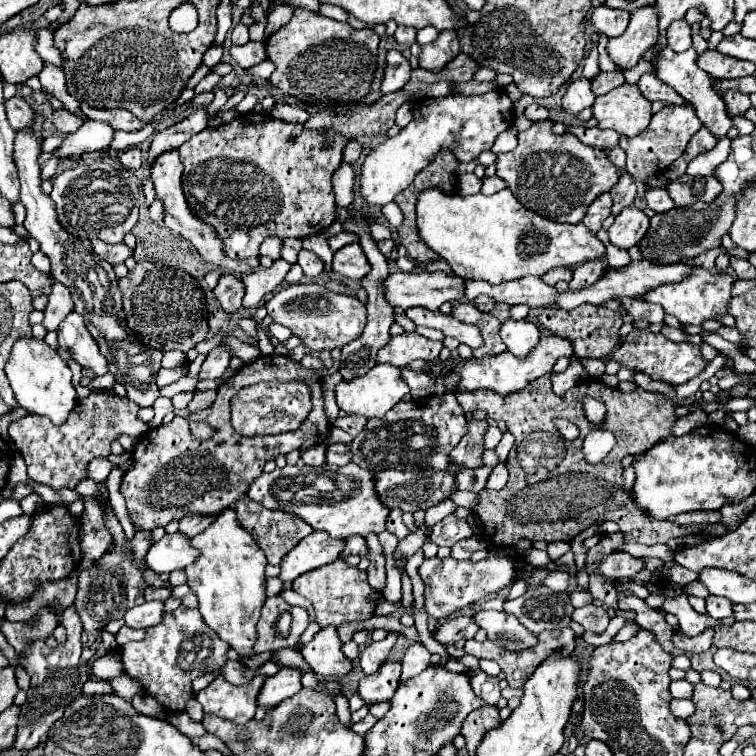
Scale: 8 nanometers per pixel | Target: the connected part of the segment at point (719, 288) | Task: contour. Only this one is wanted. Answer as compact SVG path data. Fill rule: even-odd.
M693 267L693 271L683 281L665 283L665 285L649 289L645 293L645 301L661 305L665 313L675 315L685 325L701 325L701 321L705 319L715 319L717 315L727 313L727 303L731 299L731 287L733 287L733 277L729 273L723 273L719 269Z

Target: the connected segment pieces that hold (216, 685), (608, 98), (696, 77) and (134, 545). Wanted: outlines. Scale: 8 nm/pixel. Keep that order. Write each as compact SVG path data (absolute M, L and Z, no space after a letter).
M221 675L203 691L197 693L197 701L203 705L205 715L217 715L235 725L243 725L253 719L257 711L257 695L265 683L265 675L255 675L247 685L235 687Z
M629 83L597 97L593 105L593 117L599 121L599 127L613 129L625 137L635 137L647 129L651 115L651 101L641 95L637 85Z
M665 47L663 51L655 51L655 49L649 49L643 59L655 59L655 69L657 69L657 77L661 81L665 81L669 87L673 87L685 101L689 101L695 111L697 111L697 117L703 121L703 127L707 127L715 139L723 139L727 135L727 131L731 129L731 119L727 117L727 111L725 111L725 103L723 99L713 91L713 83L709 79L709 75L705 71L701 71L695 63L697 59L697 53L695 49L687 49L683 53L675 53L671 51L669 47Z
M135 527L135 537L127 539L127 547L121 549L119 545L111 545L101 559L97 559L97 565L91 569L83 569L79 573L79 587L77 587L77 597L73 601L75 611L81 617L83 629L85 631L101 631L109 621L113 619L123 619L125 611L131 607L141 605L143 599L143 589L147 587L147 581L143 577L143 569L147 563L143 561L143 555L151 549L153 535L151 531Z

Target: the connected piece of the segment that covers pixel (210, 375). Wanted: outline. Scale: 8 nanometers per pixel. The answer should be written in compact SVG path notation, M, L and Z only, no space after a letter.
M223 345L209 351L209 355L207 355L207 359L205 359L203 367L201 367L199 379L219 379L225 373L225 369L229 367L231 357L233 357L231 349L223 347Z

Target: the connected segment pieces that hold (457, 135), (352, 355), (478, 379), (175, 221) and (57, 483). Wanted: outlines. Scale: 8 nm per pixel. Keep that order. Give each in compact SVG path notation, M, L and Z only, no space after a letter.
M503 91L485 95L447 95L437 99L417 99L413 105L411 123L399 131L399 135L377 146L363 161L361 171L361 195L371 205L385 205L405 191L415 175L425 169L441 149L449 149L461 163L469 163L479 157L481 151L489 151L499 133L511 127L513 103Z
M349 209L349 221L357 221L357 223L343 223L343 231L351 231L359 237L359 245L365 253L365 257L369 259L369 265L371 265L371 271L369 275L361 281L363 283L363 289L367 291L367 325L365 325L365 331L359 339L351 341L347 347L343 347L343 353L341 353L341 365L339 365L339 373L343 377L343 381L353 381L355 377L361 377L365 375L369 369L373 369L377 365L377 351L381 347L385 347L391 339L389 335L389 329L391 325L395 323L395 309L391 307L391 303L385 299L385 279L389 277L389 267L387 267L387 259L385 255L377 249L377 241L373 239L371 235L371 223L373 223L373 217L369 215L363 215L355 209Z
M541 335L541 341L525 359L515 357L511 351L503 351L495 357L485 357L485 359L473 357L469 361L463 361L453 369L453 373L457 373L461 377L459 389L483 389L485 387L485 389L497 391L499 395L509 395L513 391L521 391L527 383L539 379L541 375L551 373L555 361L559 357L571 357L571 355L573 355L571 341L567 341L565 337L559 337L559 335Z
M175 149L175 151L167 151L167 155L159 155L159 161L155 161L153 167L151 167L151 179L153 179L153 183L155 183L157 197L159 197L159 199L163 201L163 205L165 205L165 219L163 219L165 225L167 225L169 229L173 229L173 231L179 231L185 239L189 239L207 263L211 263L211 265L215 265L215 267L221 267L221 269L227 269L227 271L233 271L233 273L241 273L241 275L255 271L255 269L259 267L259 257L229 259L229 257L225 255L225 251L223 251L223 241L219 239L215 227L209 225L209 223L205 223L205 221L201 221L201 219L197 219L197 217L191 213L191 209L189 209L189 205L187 205L187 199L185 199L185 195L183 195L181 175L183 175L183 163L181 163L181 159L179 159L179 155L177 155L177 149Z
M95 389L89 397L79 399L77 403L79 405L75 405L69 419L59 427L41 415L25 415L9 423L9 437L23 455L31 481L53 489L75 489L79 481L87 477L89 461L95 457L107 457L111 453L111 443L119 435L139 437L147 431L147 423L137 417L139 405L129 397Z

